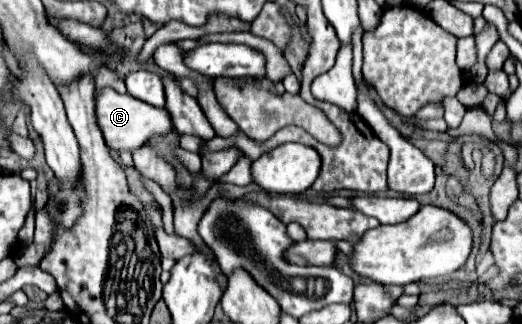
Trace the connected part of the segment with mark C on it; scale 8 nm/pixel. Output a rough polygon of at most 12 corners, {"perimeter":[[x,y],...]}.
{"perimeter":[[112,88],[96,94],[110,150],[132,152],[174,128],[166,110]]}

